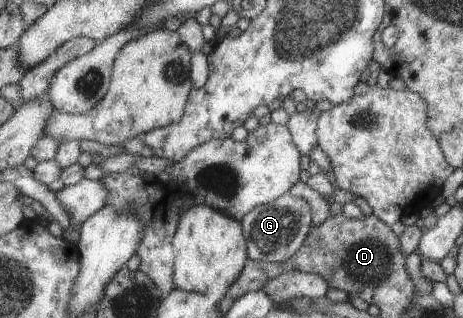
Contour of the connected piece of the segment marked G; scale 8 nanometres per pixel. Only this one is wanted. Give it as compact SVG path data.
M290 192L279 195L270 203L256 205L238 220L243 222L242 230L246 235L248 257L268 263L286 261L302 245L311 228L310 206L306 201L290 195Z

